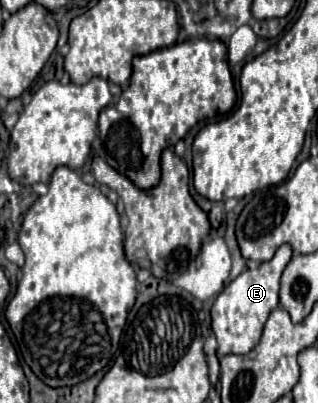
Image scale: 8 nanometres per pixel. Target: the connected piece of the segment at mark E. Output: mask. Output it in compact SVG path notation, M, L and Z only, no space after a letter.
M283 244L275 256L267 262L261 262L253 270L241 272L233 282L229 282L221 294L215 298L211 308L211 328L219 344L219 354L249 354L263 332L269 312L279 304L279 278L285 266L291 260L291 246Z

